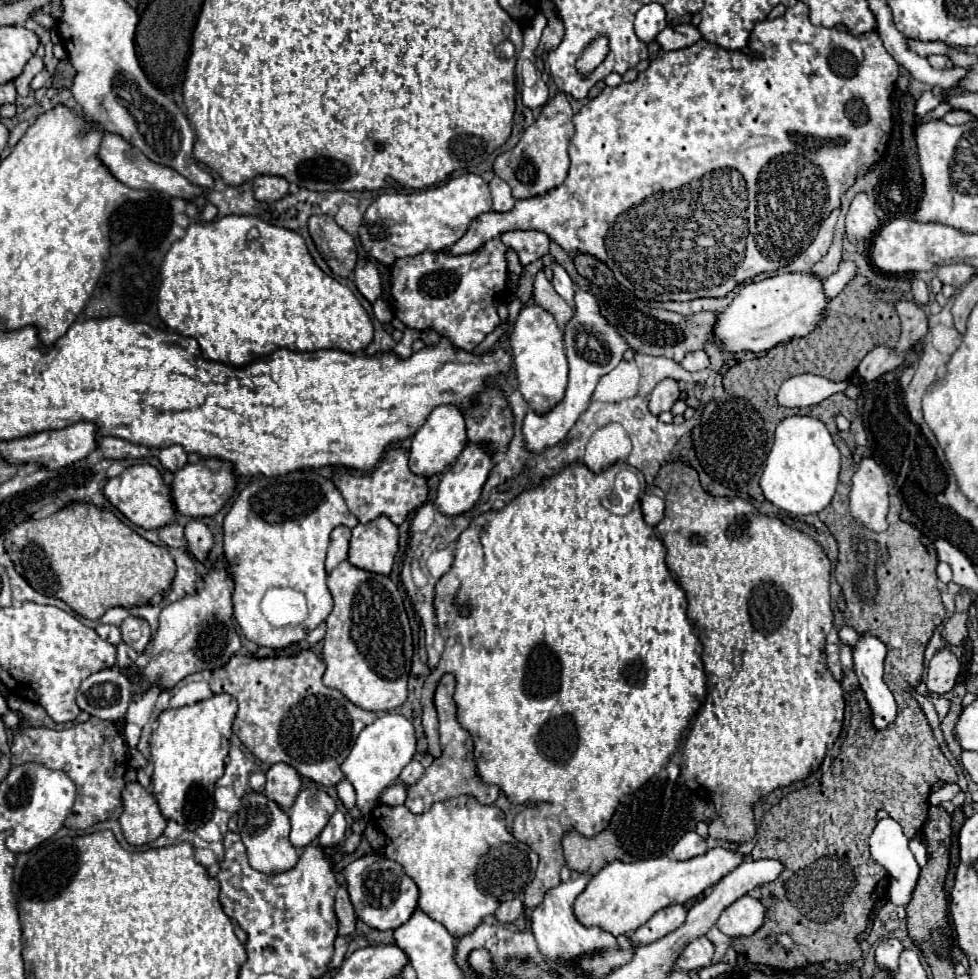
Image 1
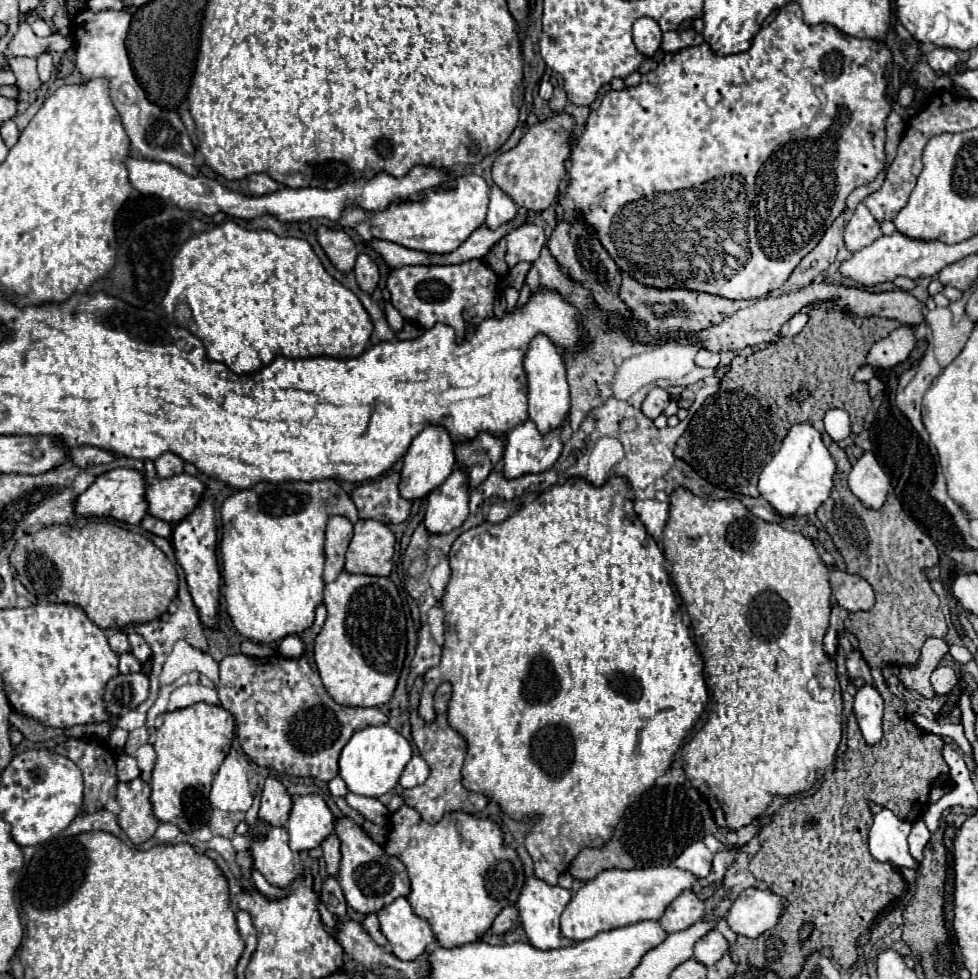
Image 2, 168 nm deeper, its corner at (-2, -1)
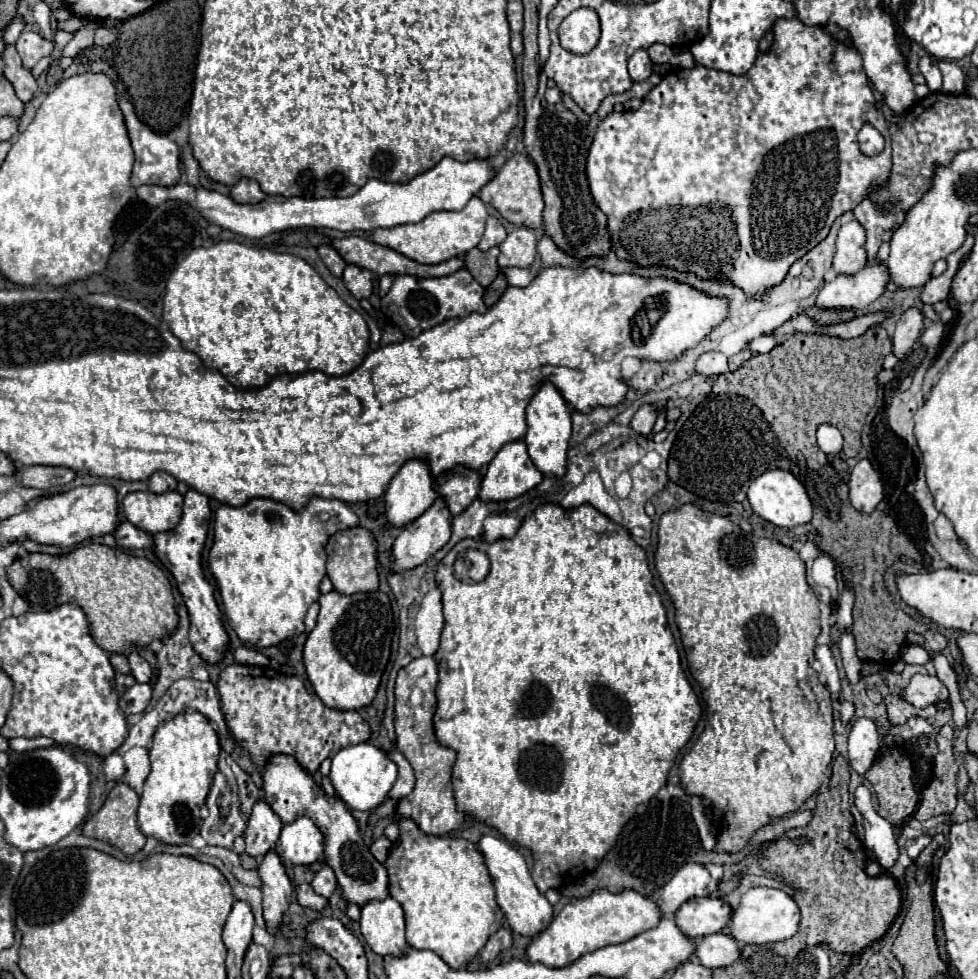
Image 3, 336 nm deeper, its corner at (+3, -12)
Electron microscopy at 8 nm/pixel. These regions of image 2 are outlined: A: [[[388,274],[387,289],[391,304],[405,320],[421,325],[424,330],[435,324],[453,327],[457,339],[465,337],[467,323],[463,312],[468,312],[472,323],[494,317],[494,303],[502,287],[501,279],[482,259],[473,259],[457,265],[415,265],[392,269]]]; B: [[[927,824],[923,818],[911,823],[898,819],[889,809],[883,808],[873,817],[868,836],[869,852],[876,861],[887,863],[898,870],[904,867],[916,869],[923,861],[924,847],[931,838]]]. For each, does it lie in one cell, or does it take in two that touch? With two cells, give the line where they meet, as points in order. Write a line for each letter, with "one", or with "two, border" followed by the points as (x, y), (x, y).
A: one
B: two, border (912, 824), (907, 837), (908, 852), (918, 862)

